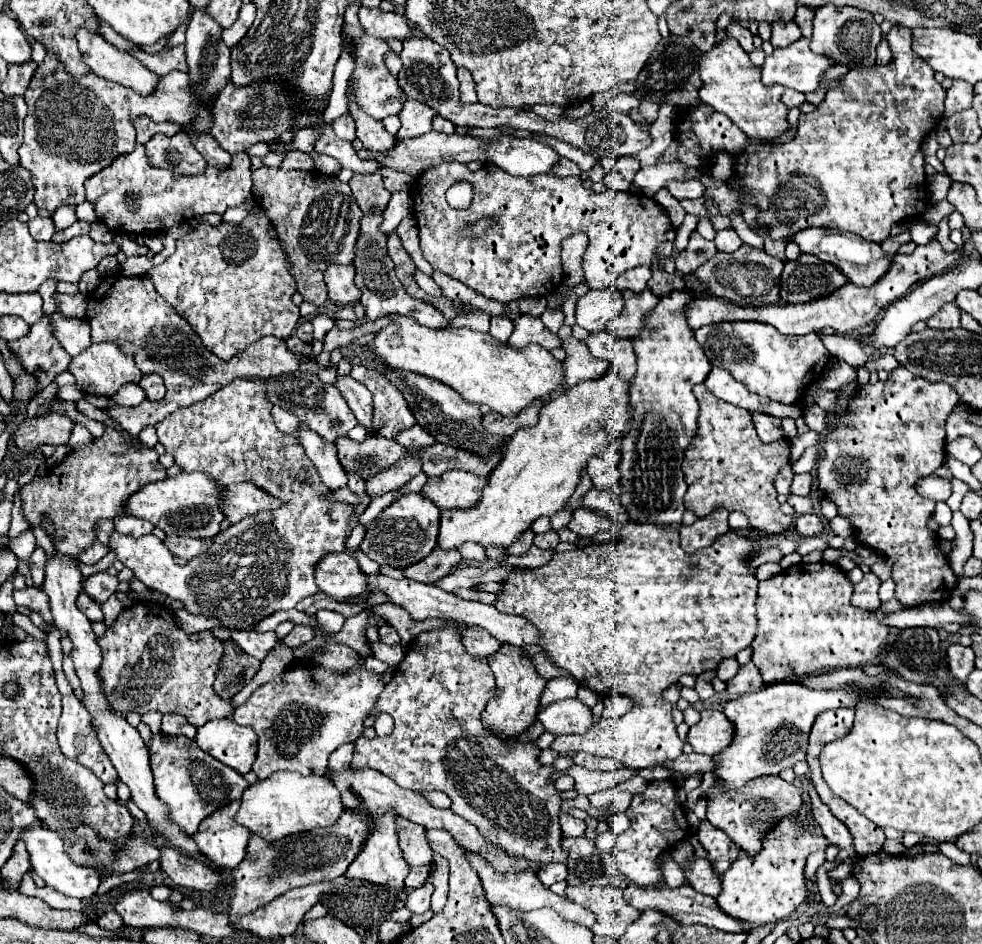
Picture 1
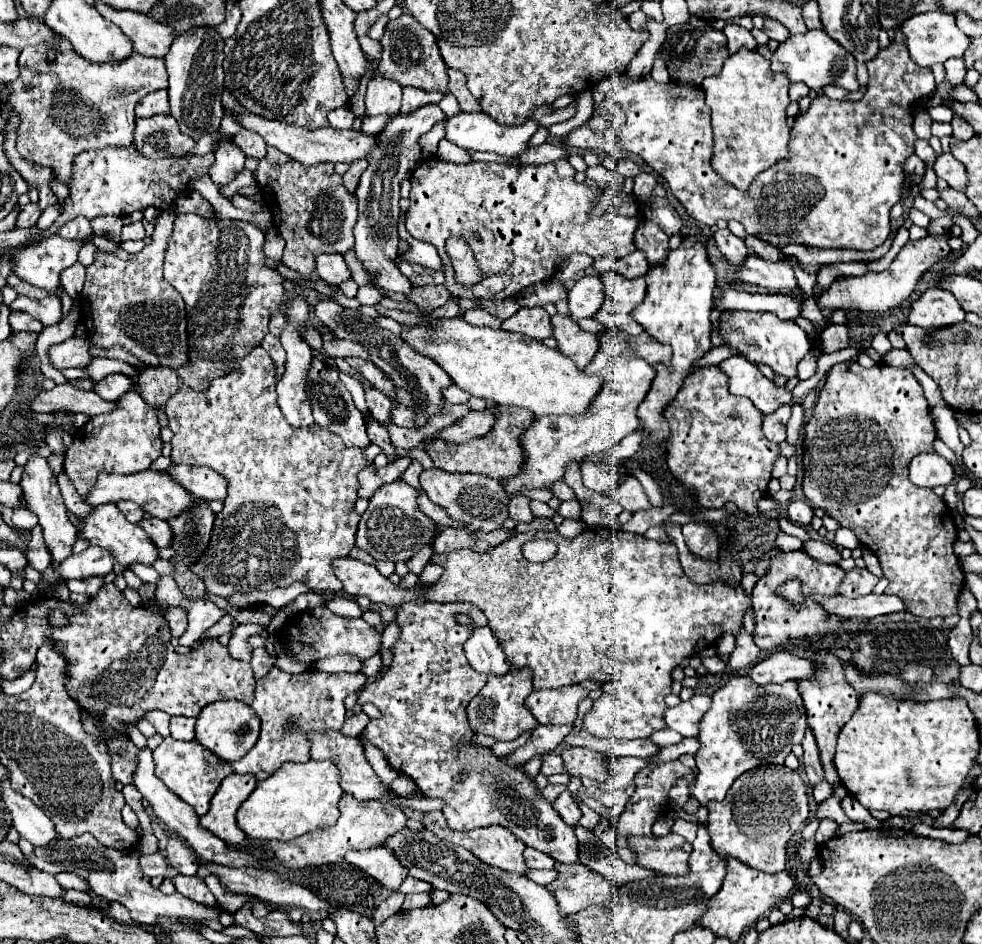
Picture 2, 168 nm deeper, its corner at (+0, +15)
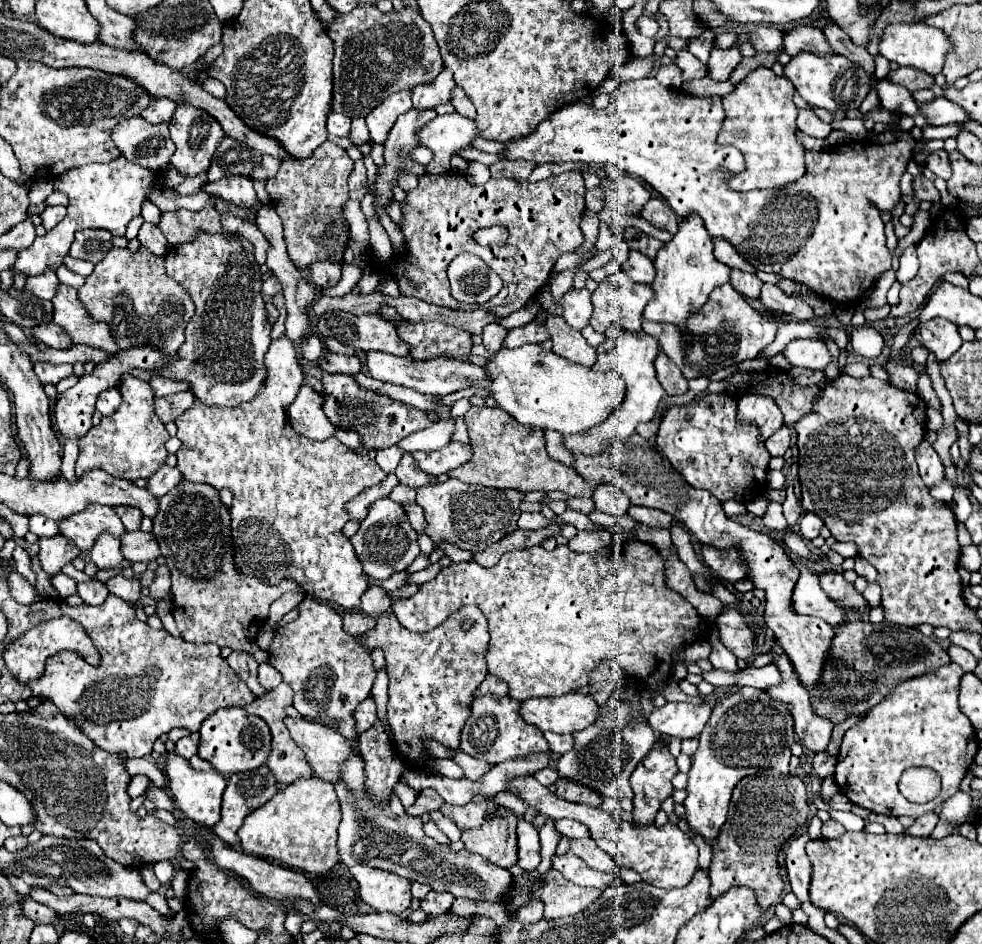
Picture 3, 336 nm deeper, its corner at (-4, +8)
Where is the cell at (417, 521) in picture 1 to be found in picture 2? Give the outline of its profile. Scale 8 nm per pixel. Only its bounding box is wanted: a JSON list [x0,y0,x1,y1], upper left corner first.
[356,481,436,561]

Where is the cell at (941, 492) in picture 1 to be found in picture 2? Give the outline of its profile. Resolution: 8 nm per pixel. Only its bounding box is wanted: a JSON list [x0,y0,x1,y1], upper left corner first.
[910,453,952,487]

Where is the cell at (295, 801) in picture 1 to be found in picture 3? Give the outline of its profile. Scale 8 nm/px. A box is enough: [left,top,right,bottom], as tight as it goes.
[238,776,340,874]

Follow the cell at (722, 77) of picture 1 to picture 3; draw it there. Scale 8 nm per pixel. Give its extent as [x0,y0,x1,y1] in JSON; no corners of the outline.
[716,66,804,192]

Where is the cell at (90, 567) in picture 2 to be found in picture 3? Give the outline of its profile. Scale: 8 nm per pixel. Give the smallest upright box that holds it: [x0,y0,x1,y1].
[92,536,126,570]

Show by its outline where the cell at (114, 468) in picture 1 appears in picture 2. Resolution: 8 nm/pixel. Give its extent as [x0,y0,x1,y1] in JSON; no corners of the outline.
[64,387,162,495]

